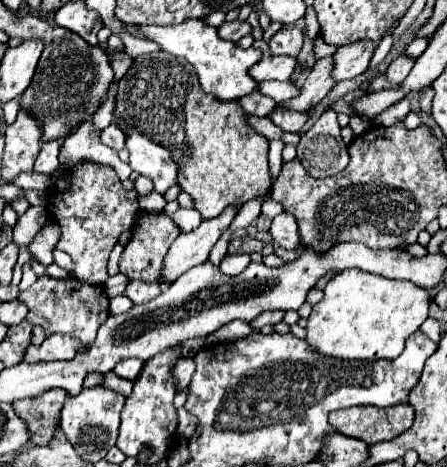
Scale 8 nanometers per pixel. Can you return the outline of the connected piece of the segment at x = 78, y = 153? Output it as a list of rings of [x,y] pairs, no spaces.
[[[90,121],[82,123],[82,127],[78,127],[78,131],[70,135],[70,139],[66,139],[60,149],[62,167],[70,169],[80,161],[102,163],[102,165],[110,165],[118,173],[120,181],[126,181],[132,173],[130,165],[122,163],[118,153],[100,141],[100,133],[102,129],[94,129],[94,123]]]

